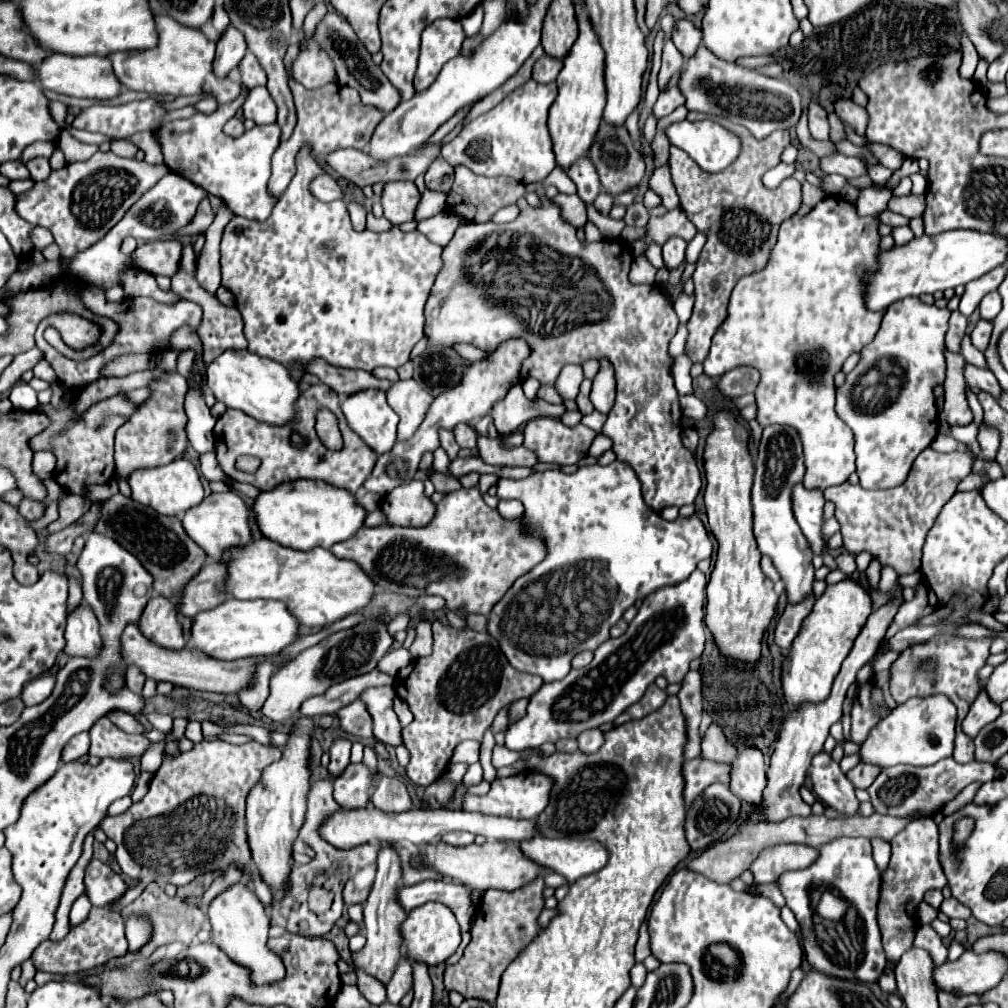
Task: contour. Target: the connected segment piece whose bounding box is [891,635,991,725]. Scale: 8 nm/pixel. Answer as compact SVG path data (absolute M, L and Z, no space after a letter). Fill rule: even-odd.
M951 635L935 637L929 643L911 645L907 647L899 659L891 665L891 695L897 703L905 703L911 697L927 697L935 693L945 693L959 711L959 725L963 717L967 715L971 703L975 701L979 693L979 679L977 671L985 665L985 659L989 657L989 645L991 639L981 641L967 641L957 639Z

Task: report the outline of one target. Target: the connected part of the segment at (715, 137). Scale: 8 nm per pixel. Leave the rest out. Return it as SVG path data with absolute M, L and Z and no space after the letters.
M679 121L667 129L671 145L683 149L703 171L717 173L739 155L739 139L713 121Z

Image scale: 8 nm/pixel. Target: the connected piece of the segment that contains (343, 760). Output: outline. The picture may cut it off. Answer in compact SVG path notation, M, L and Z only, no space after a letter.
M335 739L333 741L333 745L329 747L329 755L331 755L329 773L331 773L331 777L337 777L349 765L349 751L351 751L349 739Z

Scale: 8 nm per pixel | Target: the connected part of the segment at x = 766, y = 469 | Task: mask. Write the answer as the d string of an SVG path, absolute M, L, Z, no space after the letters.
M781 425L765 427L759 445L763 449L759 449L759 457L755 463L755 483L751 493L755 539L759 551L773 559L773 565L777 567L781 581L785 585L789 603L797 605L805 601L809 595L813 595L813 581L815 581L813 565L811 565L813 553L811 549L807 549L807 539L803 537L791 509L791 489L793 485L803 481L803 473L805 473L803 449L795 429Z

